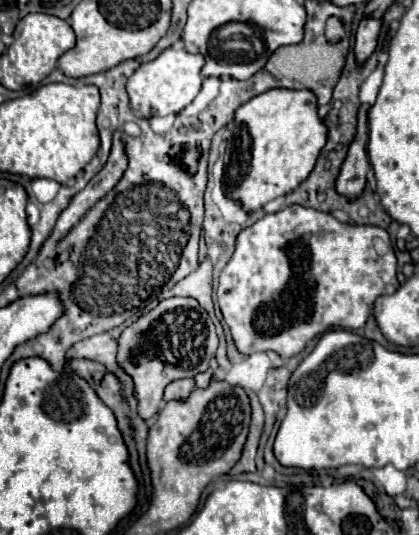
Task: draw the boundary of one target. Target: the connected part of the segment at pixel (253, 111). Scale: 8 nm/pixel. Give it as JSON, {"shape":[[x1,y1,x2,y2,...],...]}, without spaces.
{"shape":[[274,88,268,90,244,106,238,108,236,120,232,126,232,144,224,152,224,192,228,198,238,200,246,212,262,208,266,202,292,192,306,176,312,172,316,158,326,144,328,132,324,122,318,118,316,96,310,90,286,90]]}

